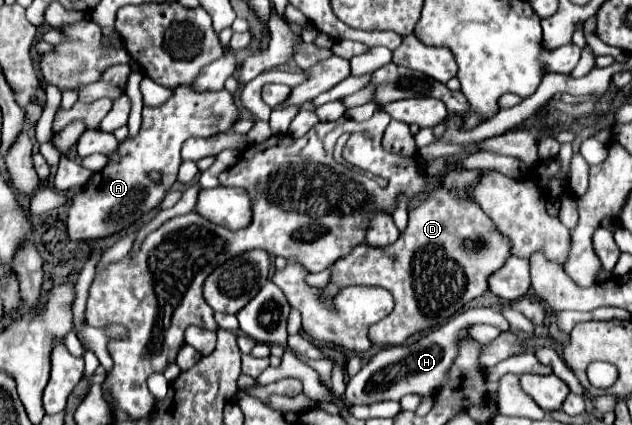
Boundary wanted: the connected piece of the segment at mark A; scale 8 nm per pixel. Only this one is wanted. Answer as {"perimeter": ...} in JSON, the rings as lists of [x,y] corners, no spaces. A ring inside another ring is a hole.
{"perimeter":[[[179,85],[167,103],[159,107],[143,107],[141,131],[135,139],[123,141],[117,155],[109,155],[103,171],[95,173],[91,181],[73,195],[69,207],[69,237],[73,241],[97,241],[113,233],[121,233],[127,225],[135,223],[143,213],[155,209],[169,187],[177,181],[181,165],[181,145],[189,137],[211,137],[231,129],[239,111],[227,89],[221,91],[195,91],[191,85]],[[161,171],[163,183],[153,183],[147,173]]]}

